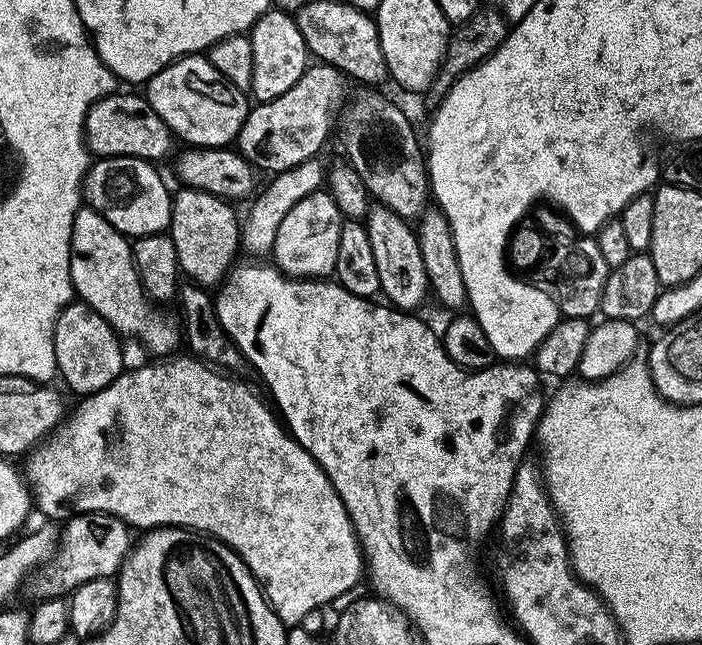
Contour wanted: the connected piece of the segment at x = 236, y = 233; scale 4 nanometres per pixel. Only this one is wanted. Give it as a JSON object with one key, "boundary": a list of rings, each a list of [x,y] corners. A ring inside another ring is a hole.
{"boundary":[[[194,188],[179,189],[173,195],[168,235],[174,242],[181,273],[201,287],[219,285],[228,274],[241,245],[240,218],[229,201]]]}

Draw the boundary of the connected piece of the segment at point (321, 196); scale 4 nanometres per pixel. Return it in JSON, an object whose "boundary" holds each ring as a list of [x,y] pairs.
{"boundary":[[[328,190],[306,195],[296,206],[291,207],[278,228],[277,238],[270,253],[275,267],[285,276],[293,278],[331,277],[336,270],[341,223],[342,215]]]}

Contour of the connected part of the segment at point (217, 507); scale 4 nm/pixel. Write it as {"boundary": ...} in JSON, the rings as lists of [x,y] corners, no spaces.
{"boundary":[[[173,354],[167,358],[156,358],[151,361],[153,364],[144,364],[141,368],[129,367],[121,372],[118,379],[110,382],[110,386],[106,386],[106,390],[95,392],[93,396],[83,397],[79,401],[80,405],[73,412],[71,409],[70,415],[60,427],[47,440],[37,444],[31,452],[27,453],[23,461],[25,464],[22,464],[22,475],[28,481],[35,507],[39,511],[41,508],[48,515],[45,517],[48,518],[56,518],[52,516],[64,518],[77,512],[101,512],[126,522],[133,530],[186,528],[193,532],[207,534],[213,540],[223,542],[227,548],[233,548],[240,555],[242,562],[260,585],[264,599],[274,610],[274,614],[278,614],[278,618],[285,626],[303,625],[304,616],[310,615],[315,608],[320,608],[323,604],[338,599],[339,596],[347,597],[349,595],[347,592],[365,575],[366,561],[360,550],[360,540],[356,537],[350,514],[342,498],[338,498],[322,466],[314,462],[311,454],[277,419],[269,401],[263,395],[260,397],[250,385],[243,384],[240,378],[233,378],[209,366],[203,359],[191,354],[180,355]]]}

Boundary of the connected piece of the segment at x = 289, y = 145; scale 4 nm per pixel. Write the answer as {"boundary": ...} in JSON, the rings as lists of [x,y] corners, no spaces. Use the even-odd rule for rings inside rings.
{"boundary":[[[313,63],[286,94],[278,94],[278,98],[262,100],[249,107],[246,122],[234,141],[235,151],[261,173],[267,174],[290,170],[307,159],[319,157],[320,147],[328,140],[328,131],[334,128],[338,113],[345,107],[347,83],[344,73],[334,66]]]}

